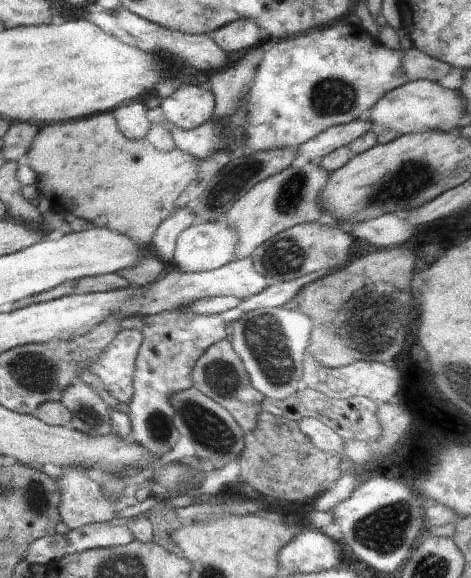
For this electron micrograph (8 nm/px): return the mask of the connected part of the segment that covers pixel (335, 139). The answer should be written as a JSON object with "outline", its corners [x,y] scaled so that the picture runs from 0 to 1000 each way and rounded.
{"outline":[[[775,204],[696,221],[628,254],[635,261],[633,270],[675,279],[711,258],[739,253],[752,240],[760,240],[764,234],[773,234],[786,225],[792,225],[792,216],[786,208]]]}

